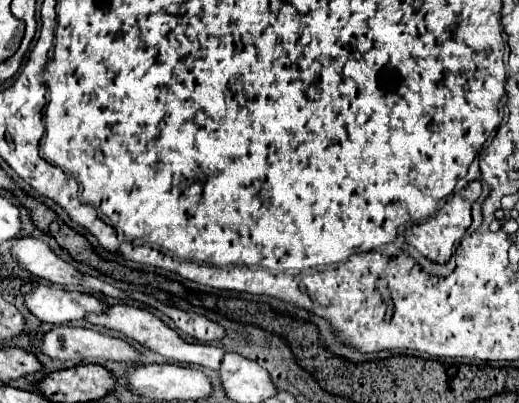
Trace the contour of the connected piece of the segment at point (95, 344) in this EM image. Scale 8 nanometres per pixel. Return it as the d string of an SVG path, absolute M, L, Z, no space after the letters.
M58 325L54 329L50 329L44 339L42 339L42 353L46 353L52 359L72 359L72 361L82 361L82 359L102 359L102 361L124 361L124 363L138 363L140 361L140 353L126 343L120 337L108 337L100 331L94 329L86 329L86 327L72 327L72 325Z

